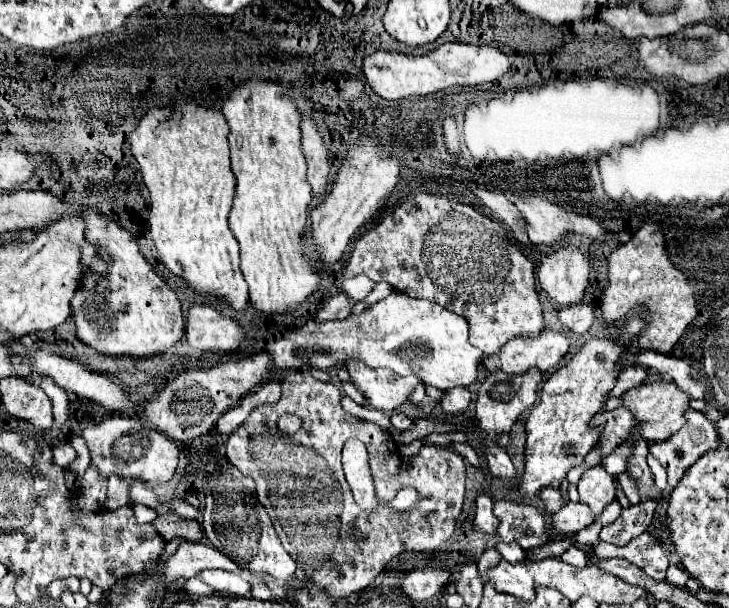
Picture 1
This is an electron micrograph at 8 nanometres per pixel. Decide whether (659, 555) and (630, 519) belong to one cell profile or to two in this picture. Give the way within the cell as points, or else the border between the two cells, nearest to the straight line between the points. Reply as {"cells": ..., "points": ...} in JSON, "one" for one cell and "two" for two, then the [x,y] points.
{"cells":"two","points":[[601,541],[625,548],[633,539],[647,532]]}

